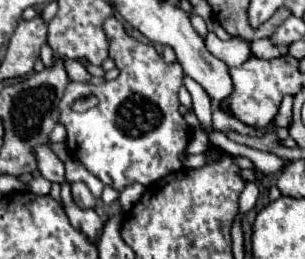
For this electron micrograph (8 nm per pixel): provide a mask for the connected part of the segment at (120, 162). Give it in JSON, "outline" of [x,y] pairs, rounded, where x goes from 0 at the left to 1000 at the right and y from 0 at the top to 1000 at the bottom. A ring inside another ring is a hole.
{"outline":[[[380,66],[341,81],[341,120],[361,158],[361,220],[380,236],[393,290],[334,328],[230,320],[197,390],[197,475],[223,506],[216,560],[236,606],[341,714],[387,737],[433,707],[466,707],[479,722],[544,683],[557,660],[590,660],[603,645],[616,483],[584,429],[584,344],[603,274],[584,236],[544,243],[498,174],[420,143]],[[295,367],[321,382],[315,413],[275,436],[236,429],[243,390]]]}

